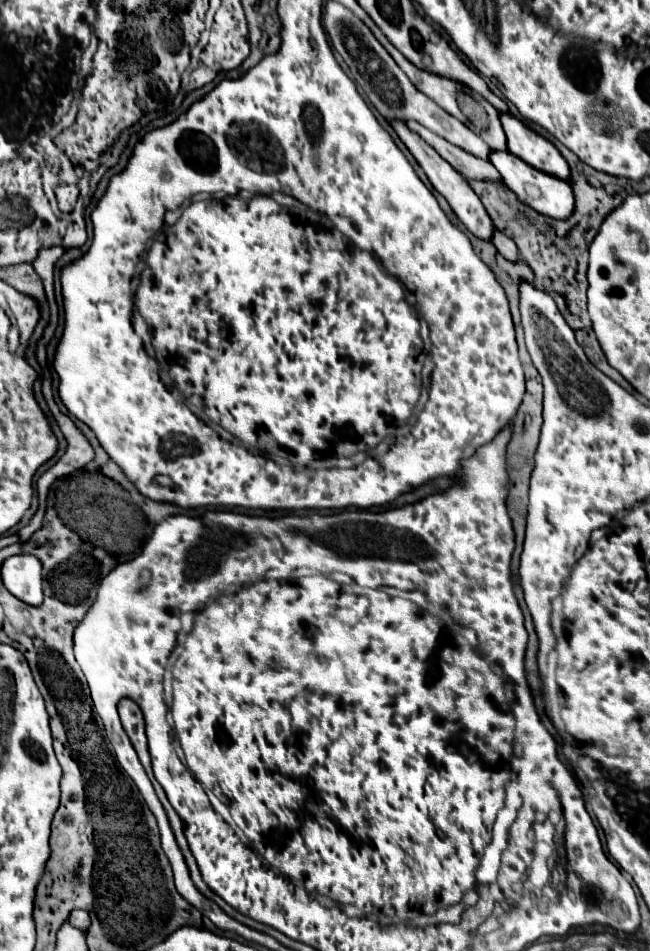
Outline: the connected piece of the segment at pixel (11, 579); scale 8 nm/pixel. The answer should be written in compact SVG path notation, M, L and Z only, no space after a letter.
M32 554L10 556L2 566L2 580L6 588L30 606L42 602L42 562Z

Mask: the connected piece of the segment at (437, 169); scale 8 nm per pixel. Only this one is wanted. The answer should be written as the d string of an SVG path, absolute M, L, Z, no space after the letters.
M392 120L390 126L392 126L394 132L398 134L398 138L406 144L406 148L408 148L410 154L416 158L416 162L422 166L422 170L426 172L426 176L428 176L428 180L432 182L432 186L448 200L448 204L452 206L452 210L456 212L456 216L466 224L466 228L468 228L474 236L478 236L478 238L482 238L482 240L490 240L490 238L492 238L492 230L494 230L492 220L488 218L484 206L480 206L480 198L474 194L474 190L468 186L468 182L466 182L444 158L440 158L440 154L438 154L434 148L430 148L418 134L414 134L412 130L408 130L408 126L406 126L402 120Z

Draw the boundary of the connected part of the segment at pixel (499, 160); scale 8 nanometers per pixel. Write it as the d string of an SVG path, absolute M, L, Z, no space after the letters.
M492 150L490 152L490 162L496 166L496 170L500 172L502 180L506 182L506 186L510 186L514 190L514 194L524 202L528 204L530 208L534 208L536 212L540 214L546 214L550 218L556 218L556 220L564 220L568 218L568 214L572 214L572 206L574 206L574 194L572 194L572 188L566 180L560 180L560 178L554 178L546 172L540 172L536 168L532 168L530 164L526 164L524 160L520 160L518 156L510 154L510 152L500 152L500 150Z

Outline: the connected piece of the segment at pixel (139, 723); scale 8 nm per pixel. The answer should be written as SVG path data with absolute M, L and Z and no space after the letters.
M122 698L118 702L118 714L120 714L120 722L144 766L146 772L152 772L150 768L150 754L148 754L148 742L146 742L146 732L144 732L144 718L142 712L138 708L138 704L134 700Z

